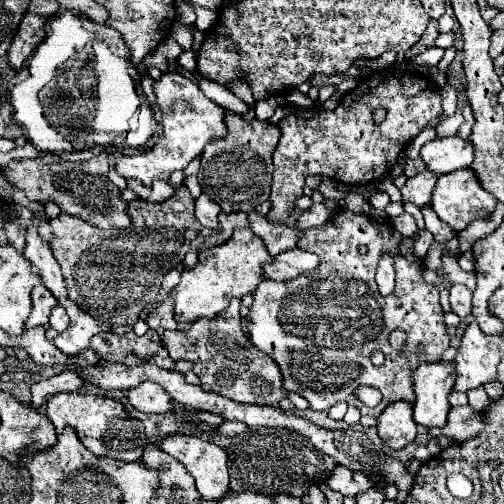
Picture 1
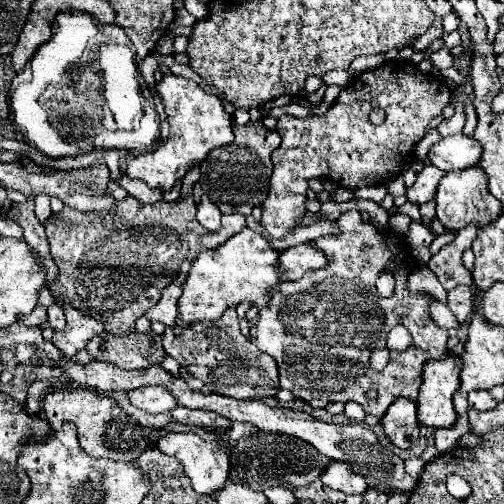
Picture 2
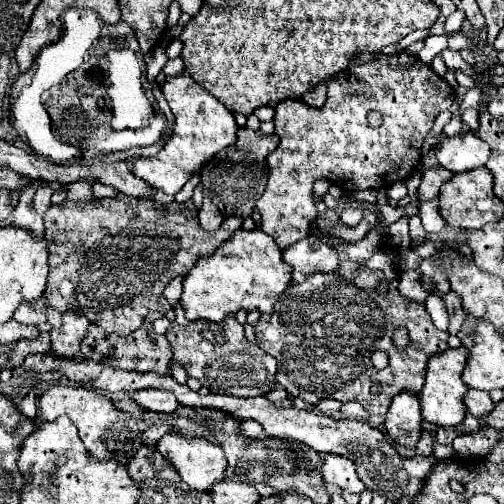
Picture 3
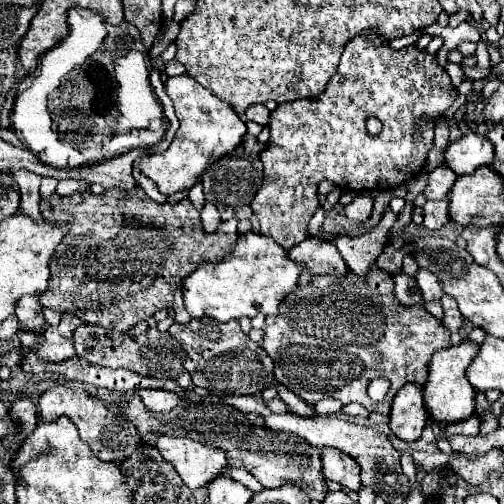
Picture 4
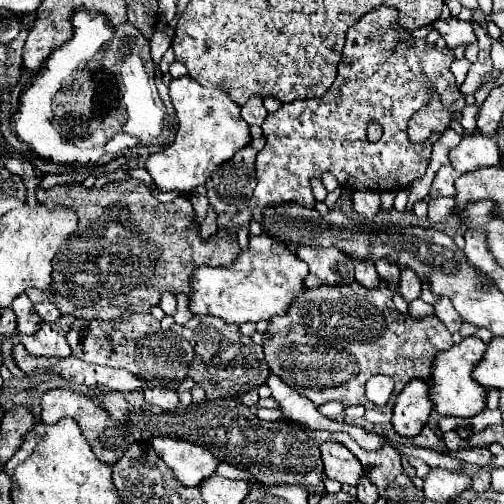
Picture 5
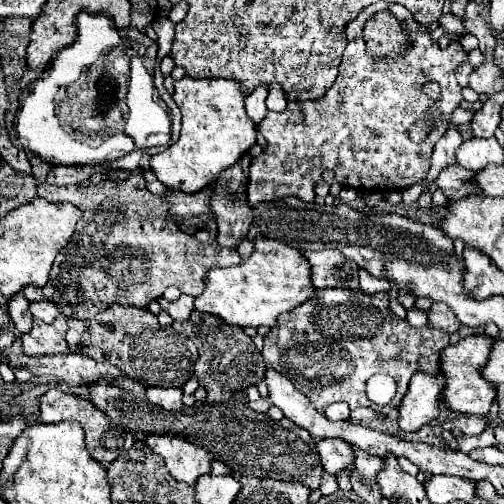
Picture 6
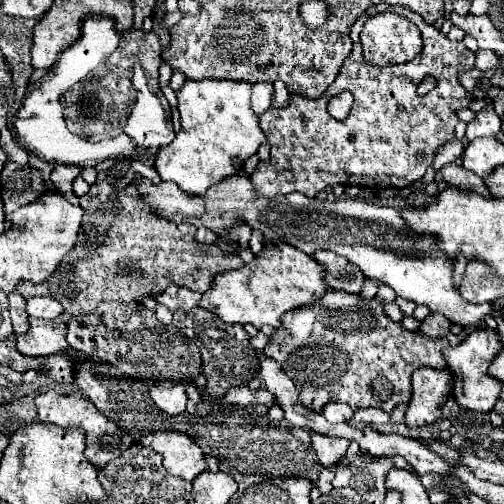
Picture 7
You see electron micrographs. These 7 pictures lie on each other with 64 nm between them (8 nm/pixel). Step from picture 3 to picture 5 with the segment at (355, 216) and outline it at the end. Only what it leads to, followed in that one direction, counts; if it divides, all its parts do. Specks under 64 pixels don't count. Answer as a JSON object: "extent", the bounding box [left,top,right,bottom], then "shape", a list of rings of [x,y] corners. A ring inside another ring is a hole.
{"extent":[352,190,380,218],"shape":[[[372,190],[354,192],[352,202],[354,202],[354,212],[358,212],[364,218],[374,218],[374,212],[380,210],[380,192]]]}

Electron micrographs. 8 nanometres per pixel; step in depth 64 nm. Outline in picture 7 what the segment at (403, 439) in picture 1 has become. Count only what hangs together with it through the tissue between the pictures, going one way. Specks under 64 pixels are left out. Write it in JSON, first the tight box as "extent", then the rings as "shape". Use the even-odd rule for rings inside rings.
{"extent":[406,368,454,428],"shape":[[[418,368],[412,374],[412,400],[406,410],[406,424],[414,428],[440,420],[440,410],[452,396],[452,384],[454,378],[448,368]]]}

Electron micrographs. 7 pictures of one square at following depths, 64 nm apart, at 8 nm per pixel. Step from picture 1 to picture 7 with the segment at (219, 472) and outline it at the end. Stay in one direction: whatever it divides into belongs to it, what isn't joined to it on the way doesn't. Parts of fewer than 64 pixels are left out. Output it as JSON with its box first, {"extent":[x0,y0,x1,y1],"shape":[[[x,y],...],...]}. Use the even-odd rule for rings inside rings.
{"extent":[140,432,206,482],"shape":[[[152,432],[142,436],[140,444],[158,452],[164,458],[164,468],[188,482],[192,482],[200,472],[206,470],[202,448],[184,432]]]}

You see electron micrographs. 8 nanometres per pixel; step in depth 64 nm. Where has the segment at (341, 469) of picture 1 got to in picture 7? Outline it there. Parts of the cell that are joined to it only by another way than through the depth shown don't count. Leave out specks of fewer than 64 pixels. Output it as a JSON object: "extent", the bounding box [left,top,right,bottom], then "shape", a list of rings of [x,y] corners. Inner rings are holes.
{"extent":[310,430,348,468],"shape":[[[310,430],[310,440],[312,440],[314,452],[318,454],[318,460],[326,468],[332,466],[332,464],[336,464],[336,460],[340,460],[340,456],[344,456],[346,448],[348,448],[348,440],[324,436],[324,434],[314,432],[314,430]]]}

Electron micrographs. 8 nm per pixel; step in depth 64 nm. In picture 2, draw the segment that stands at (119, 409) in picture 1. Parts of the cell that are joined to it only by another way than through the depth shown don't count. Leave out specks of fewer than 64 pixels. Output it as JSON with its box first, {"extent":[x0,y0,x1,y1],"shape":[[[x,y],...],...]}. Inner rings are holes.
{"extent":[44,388,150,462],"shape":[[[54,388],[44,396],[44,414],[52,428],[60,428],[64,420],[76,424],[78,440],[86,454],[94,458],[110,458],[132,462],[148,446],[146,436],[150,430],[138,424],[130,414],[126,414],[120,404],[106,394],[84,390],[84,388]]]}

